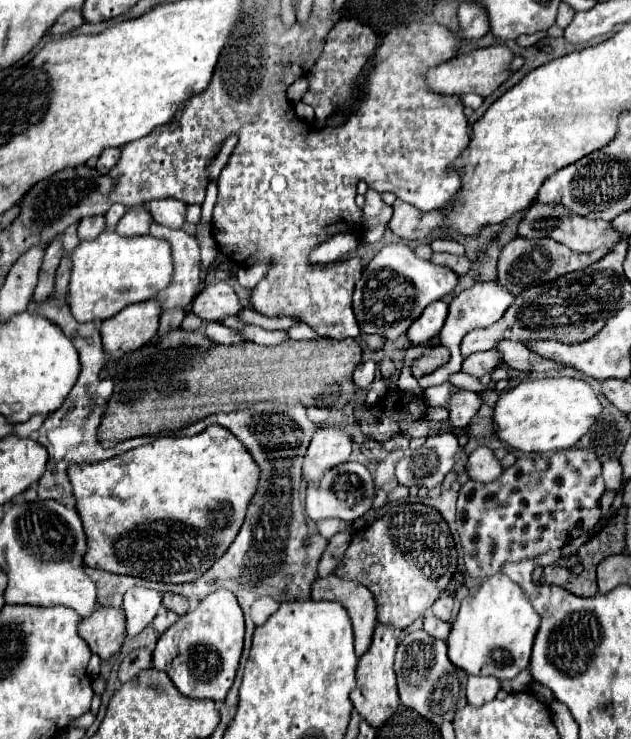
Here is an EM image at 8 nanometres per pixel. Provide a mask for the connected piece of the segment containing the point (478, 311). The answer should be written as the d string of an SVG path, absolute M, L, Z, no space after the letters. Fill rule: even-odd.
M499 281L475 283L473 287L463 289L459 295L455 295L455 299L453 299L451 305L449 305L447 321L445 321L441 333L439 333L441 343L451 351L451 359L449 359L447 365L439 367L435 373L431 373L431 375L419 379L419 385L421 385L423 389L427 389L427 387L435 387L435 385L441 385L441 383L449 381L449 377L461 369L463 357L459 355L459 343L461 343L461 339L465 337L465 333L469 333L469 331L475 329L475 327L489 327L489 325L493 325L495 321L499 321L499 317L503 317L503 313L511 307L513 301L515 301L515 295L507 293L507 289L501 289Z

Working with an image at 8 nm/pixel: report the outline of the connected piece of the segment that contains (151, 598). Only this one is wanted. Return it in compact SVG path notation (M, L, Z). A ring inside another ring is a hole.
M147 587L127 589L123 597L123 611L127 615L127 635L141 633L157 615L161 607L161 593Z

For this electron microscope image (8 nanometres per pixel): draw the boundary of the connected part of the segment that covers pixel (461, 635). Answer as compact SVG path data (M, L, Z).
M495 573L481 581L471 593L461 601L459 615L451 627L447 645L449 645L449 659L453 665L461 667L469 675L491 675L499 681L503 679L515 679L521 671L529 667L531 649L535 641L535 633L539 631L539 613L535 613L531 605L531 597L505 573Z

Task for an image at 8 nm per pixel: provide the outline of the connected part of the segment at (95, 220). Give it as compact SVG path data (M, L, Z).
M85 217L83 221L79 221L79 239L87 241L87 239L95 239L101 231L105 229L105 217Z

